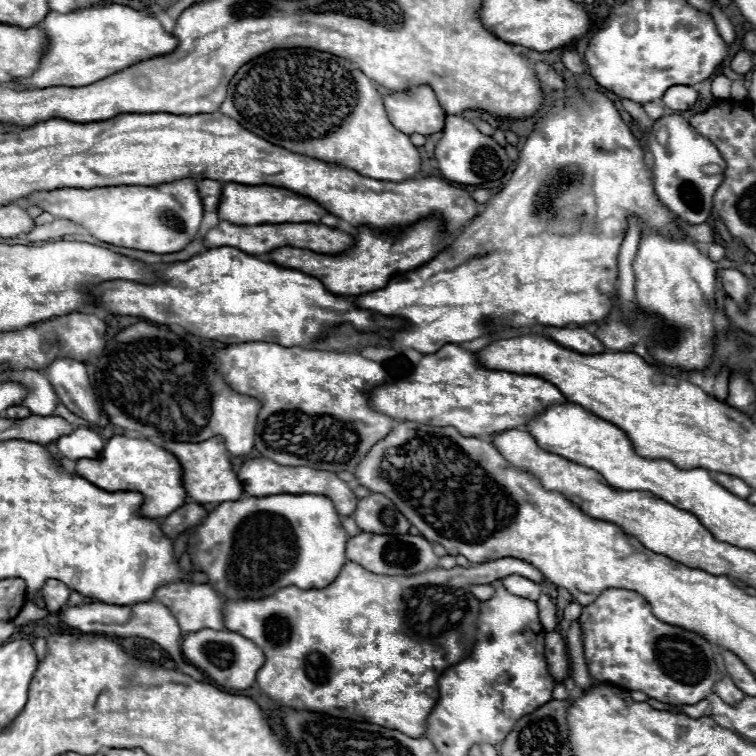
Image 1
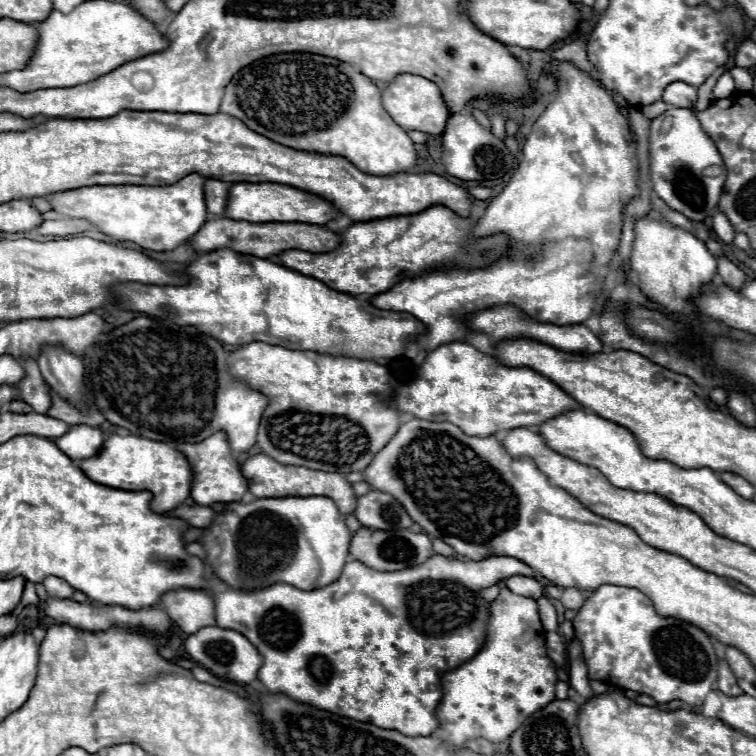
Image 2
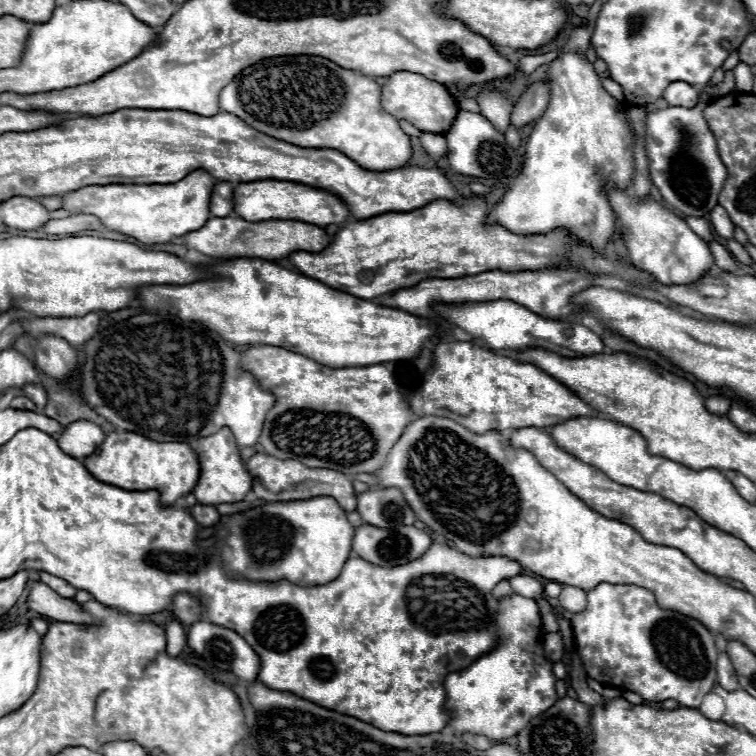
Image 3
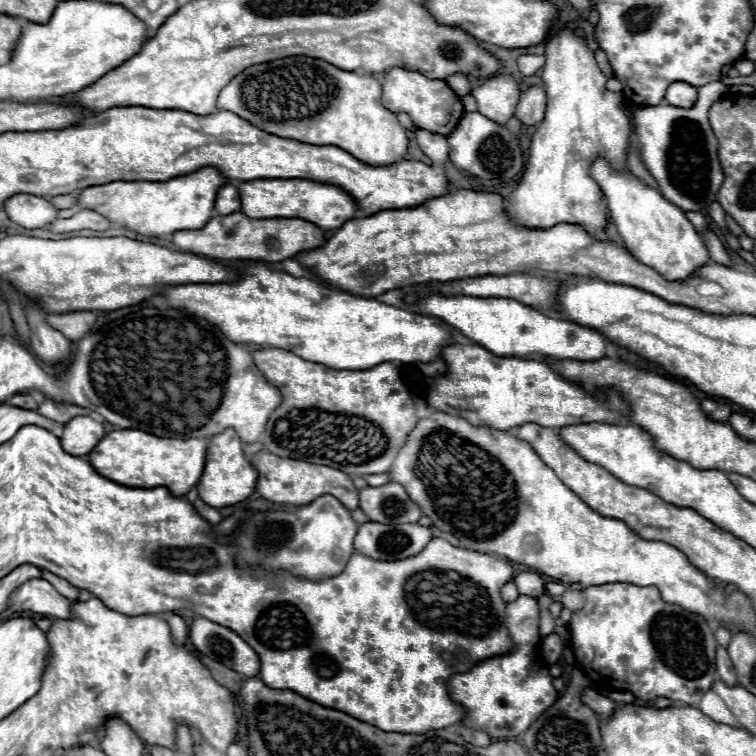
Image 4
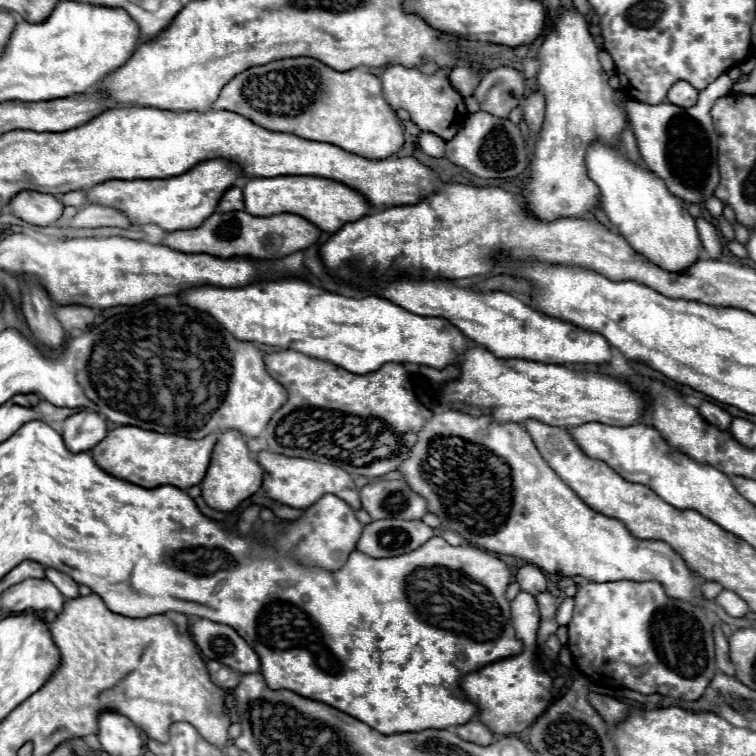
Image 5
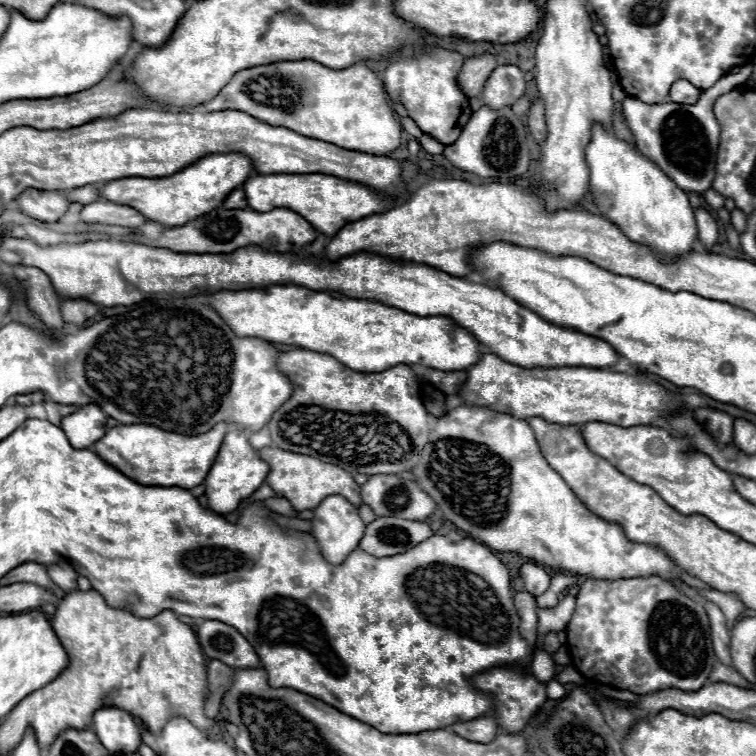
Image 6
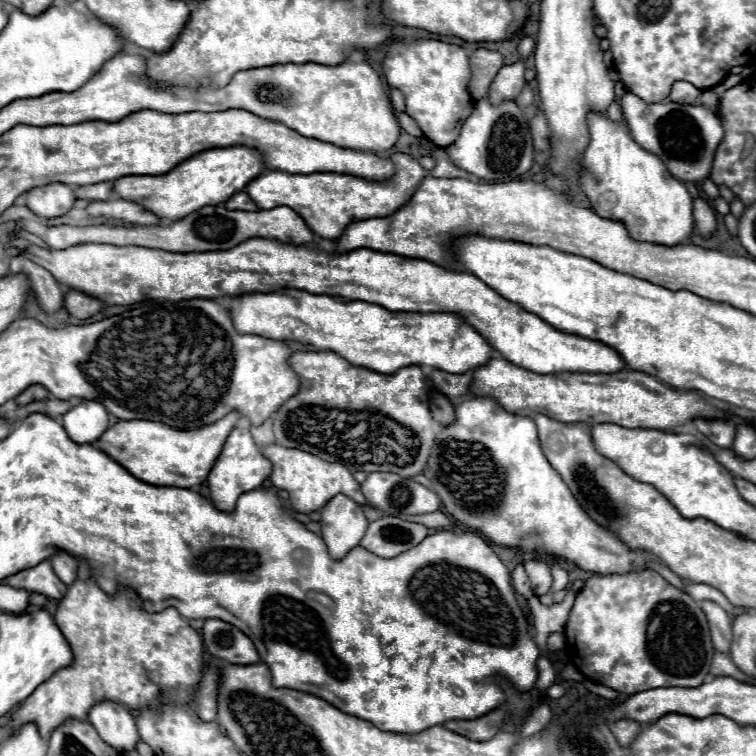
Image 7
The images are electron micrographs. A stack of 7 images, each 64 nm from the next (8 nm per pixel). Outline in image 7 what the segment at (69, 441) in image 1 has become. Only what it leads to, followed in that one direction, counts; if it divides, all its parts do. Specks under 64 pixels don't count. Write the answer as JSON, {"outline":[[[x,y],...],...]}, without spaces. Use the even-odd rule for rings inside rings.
{"outline":[[[82,400],[62,416],[62,424],[76,444],[92,444],[108,428],[108,412],[96,400]]]}

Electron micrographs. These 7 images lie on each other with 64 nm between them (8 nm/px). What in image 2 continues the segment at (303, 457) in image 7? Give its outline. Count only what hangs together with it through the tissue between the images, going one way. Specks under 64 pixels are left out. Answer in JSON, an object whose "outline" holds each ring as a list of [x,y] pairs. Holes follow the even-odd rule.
{"outline":[[[256,454],[242,464],[242,474],[248,478],[248,488],[256,498],[282,498],[282,496],[328,496],[336,502],[342,514],[352,514],[356,508],[356,496],[350,482],[338,472],[310,470],[294,464],[278,464],[266,454]]]}

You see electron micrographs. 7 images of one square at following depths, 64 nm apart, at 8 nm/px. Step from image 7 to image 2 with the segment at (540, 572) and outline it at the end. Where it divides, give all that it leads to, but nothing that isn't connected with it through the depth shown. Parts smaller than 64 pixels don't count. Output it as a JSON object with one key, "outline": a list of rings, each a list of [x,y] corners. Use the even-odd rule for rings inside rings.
{"outline":[[[510,576],[510,578],[506,578],[506,586],[518,596],[526,596],[526,598],[534,598],[534,600],[544,596],[544,586],[538,580],[528,578],[528,576]]]}

